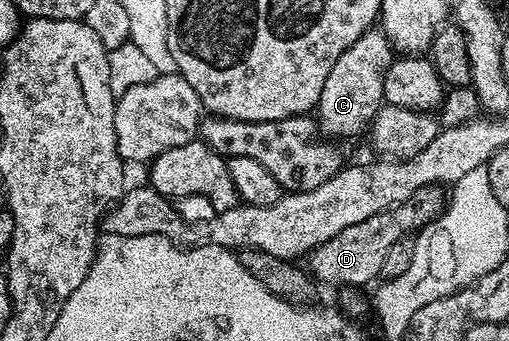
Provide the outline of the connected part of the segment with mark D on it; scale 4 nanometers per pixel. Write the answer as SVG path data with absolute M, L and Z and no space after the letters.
M439 186L418 189L404 203L391 207L388 211L374 213L374 217L366 217L366 221L358 221L358 225L350 225L350 229L342 229L338 237L330 237L322 245L318 245L306 259L306 267L317 284L329 283L335 289L360 289L363 283L371 281L384 270L384 262L392 246L401 242L404 235L411 236L419 232L421 227L433 223L446 206L446 195Z

